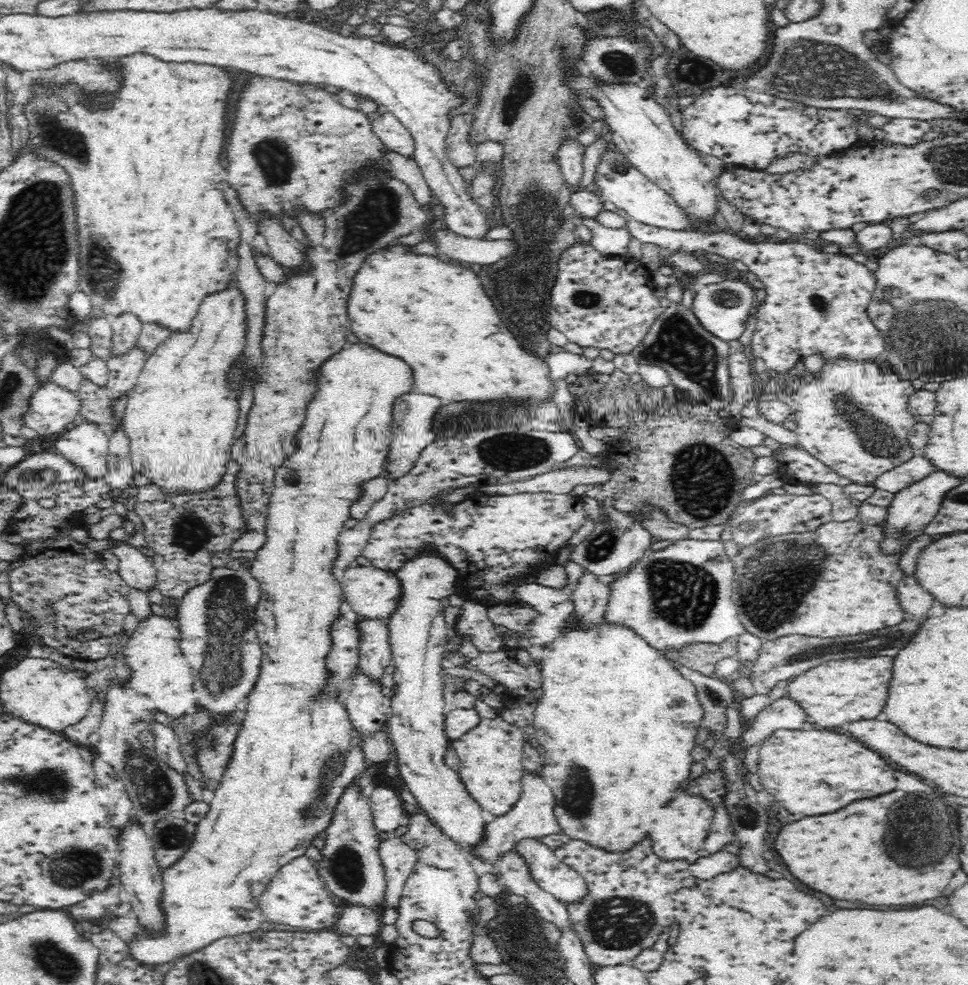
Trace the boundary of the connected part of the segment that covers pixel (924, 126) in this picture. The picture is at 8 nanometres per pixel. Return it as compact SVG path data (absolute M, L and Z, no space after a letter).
M894 118L888 124L882 126L886 133L886 142L889 144L918 144L922 137L931 130L932 125L928 122L908 119Z

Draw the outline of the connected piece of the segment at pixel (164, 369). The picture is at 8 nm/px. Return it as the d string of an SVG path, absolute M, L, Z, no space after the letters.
M235 282L224 292L206 296L188 332L174 332L147 358L136 386L126 394L119 410L121 430L129 442L133 470L157 486L165 498L206 494L218 486L231 460L231 448L240 431L238 396L224 386L224 372L232 356L244 348L245 310Z

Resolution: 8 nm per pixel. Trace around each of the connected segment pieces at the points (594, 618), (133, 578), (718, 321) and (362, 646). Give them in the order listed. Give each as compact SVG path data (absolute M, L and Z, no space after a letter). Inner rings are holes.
M583 568L576 582L576 588L572 592L576 613L586 621L601 623L607 610L610 594L610 585L604 584L591 570Z
M117 541L110 552L118 558L117 573L131 590L148 594L157 588L158 580L153 563L139 549L126 541Z
M736 279L699 286L698 291L689 299L692 310L702 326L726 341L738 340L746 332L746 321L753 315L756 304L753 288L742 281L734 280Z
M361 618L358 621L359 664L374 679L382 679L389 671L392 654L389 644L389 620L371 620Z

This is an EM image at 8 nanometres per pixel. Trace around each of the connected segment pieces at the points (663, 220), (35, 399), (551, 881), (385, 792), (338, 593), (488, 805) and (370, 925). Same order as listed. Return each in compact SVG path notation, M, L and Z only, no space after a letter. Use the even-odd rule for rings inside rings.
M628 168L628 172L612 172L612 174L594 174L594 182L602 194L602 199L610 208L620 208L628 214L630 220L667 228L670 230L691 229L691 220L681 214L676 203L657 184L652 183L646 176L643 176L636 168Z
M46 382L31 396L23 421L40 436L65 433L70 422L79 420L80 408L82 399L76 393Z
M537 838L517 840L515 854L528 865L529 876L542 890L549 892L564 904L581 901L585 895L584 879L573 868L562 863L544 842Z
M377 784L369 792L369 808L374 826L382 832L392 832L398 826L407 826L409 814L404 809L398 788Z
M364 341L347 344L340 349L340 352L332 353L317 368L315 391L305 408L304 420L295 434L294 454L275 470L275 487L268 500L268 512L265 518L264 544L256 551L256 557L252 559L250 568L247 570L256 580L256 583L260 585L261 596L255 608L255 631L262 648L262 662L256 684L248 695L248 706L241 714L243 727L236 733L236 738L233 740L232 754L224 769L222 780L213 790L214 798L209 803L210 810L202 820L195 824L195 838L188 848L188 853L184 854L171 868L163 870L162 907L166 913L166 926L164 926L166 930L160 936L150 936L146 932L144 938L140 936L132 944L128 944L132 955L150 968L173 961L186 953L210 944L213 940L259 931L264 926L264 919L259 917L258 897L266 890L268 883L277 875L280 868L292 862L296 856L304 856L306 850L316 840L316 836L320 836L332 824L332 818L336 816L338 800L344 796L344 792L350 786L354 786L354 782L370 763L366 760L363 751L364 736L351 722L344 697L340 694L336 695L336 693L324 693L328 688L330 676L332 676L332 671L328 669L328 658L335 646L335 642L332 641L332 628L343 616L340 608L345 601L345 593L339 583L340 575L335 570L336 560L338 560L338 536L351 523L350 508L352 508L352 504L362 498L364 484L382 476L389 446L393 442L392 410L394 410L395 401L400 399L400 396L413 392L414 383L414 369L406 361L398 356L380 352L380 349L374 348L374 345Z
M480 717L480 722L474 728L470 728L456 740L449 741L450 748L456 751L460 759L457 768L459 777L487 817L508 812L520 798L521 780L525 774L522 762L525 744L522 730L504 723L498 717L494 720Z
M349 903L340 908L338 920L332 930L355 937L361 934L373 936L379 933L381 925L381 909L362 903Z

